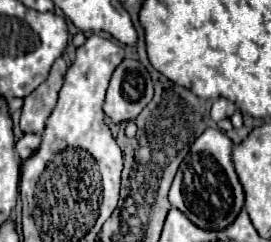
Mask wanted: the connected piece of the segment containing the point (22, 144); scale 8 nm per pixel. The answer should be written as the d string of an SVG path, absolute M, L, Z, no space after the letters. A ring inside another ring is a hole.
M24 133L18 141L16 141L16 153L22 157L22 159L28 159L36 147L40 145L40 135L38 133Z

